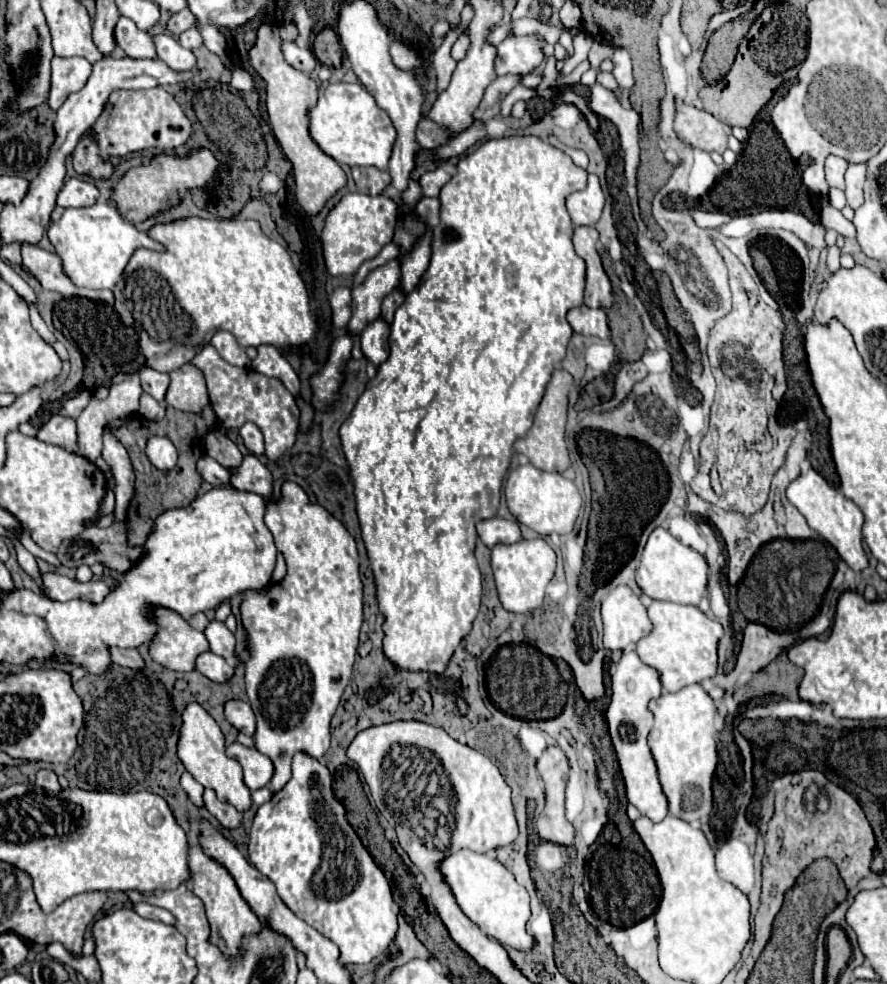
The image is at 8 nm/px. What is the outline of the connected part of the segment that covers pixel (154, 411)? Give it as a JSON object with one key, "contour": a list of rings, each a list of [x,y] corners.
{"contour":[[[143,393],[143,395],[141,395],[141,409],[139,409],[139,413],[141,413],[145,419],[157,421],[157,419],[163,419],[163,417],[165,417],[165,405],[159,403],[159,401],[155,401],[151,395]]]}

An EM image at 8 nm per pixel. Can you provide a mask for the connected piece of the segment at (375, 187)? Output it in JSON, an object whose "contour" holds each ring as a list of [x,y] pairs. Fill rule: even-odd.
{"contour":[[[353,167],[351,175],[357,185],[357,191],[367,195],[379,195],[391,183],[391,175],[377,167]]]}

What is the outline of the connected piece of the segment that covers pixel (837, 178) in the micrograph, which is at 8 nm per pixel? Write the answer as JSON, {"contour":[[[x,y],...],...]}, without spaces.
{"contour":[[[829,155],[825,159],[825,175],[827,175],[827,183],[831,187],[839,187],[839,189],[845,189],[845,183],[843,183],[843,175],[845,175],[845,169],[847,169],[847,161],[837,157],[837,155]]]}

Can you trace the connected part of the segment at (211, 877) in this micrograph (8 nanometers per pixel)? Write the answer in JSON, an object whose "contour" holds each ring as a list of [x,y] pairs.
{"contour":[[[195,841],[191,843],[191,849],[189,849],[189,873],[191,873],[189,889],[193,895],[197,895],[203,901],[207,921],[211,925],[209,943],[217,945],[221,949],[221,953],[225,953],[227,959],[235,959],[237,955],[243,953],[241,939],[261,933],[261,929],[263,929],[261,921],[249,909],[247,901],[241,897],[241,893],[239,893],[233,877],[227,873],[227,869],[223,865],[219,865],[217,861],[213,861],[211,857],[207,857]]]}

